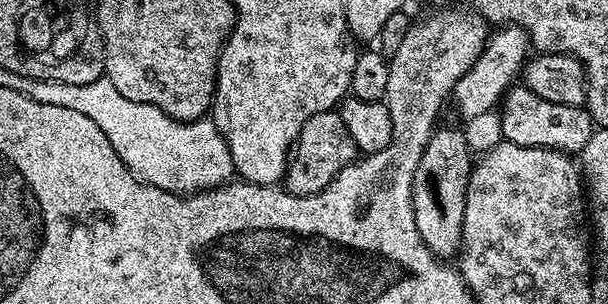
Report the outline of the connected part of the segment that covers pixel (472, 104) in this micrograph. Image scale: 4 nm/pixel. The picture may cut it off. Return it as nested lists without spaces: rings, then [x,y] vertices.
[[[511,24],[492,30],[488,34],[487,44],[481,57],[473,61],[469,73],[465,73],[465,77],[461,77],[461,81],[457,81],[455,86],[453,104],[455,103],[456,109],[459,110],[460,120],[465,121],[469,117],[477,117],[481,113],[496,110],[503,96],[516,82],[528,55],[529,40],[526,31]]]

